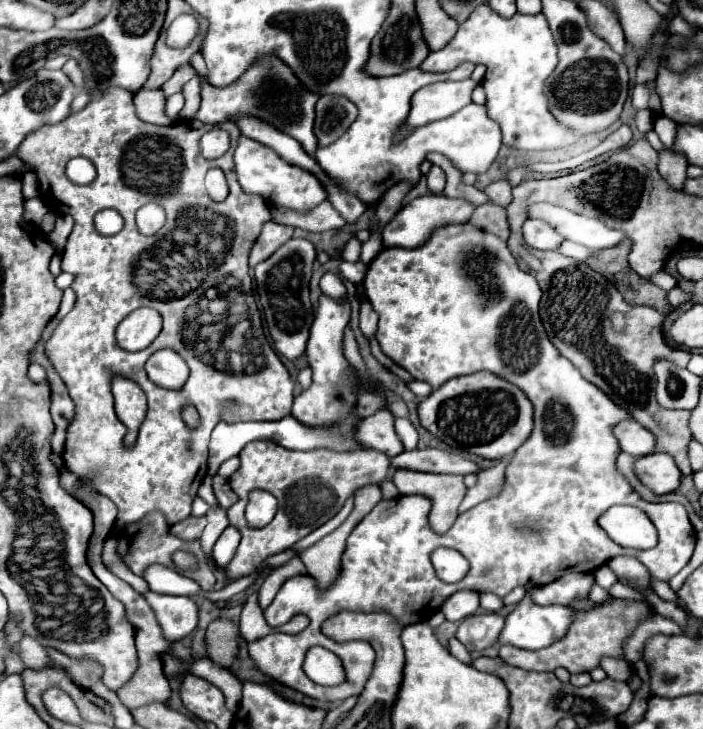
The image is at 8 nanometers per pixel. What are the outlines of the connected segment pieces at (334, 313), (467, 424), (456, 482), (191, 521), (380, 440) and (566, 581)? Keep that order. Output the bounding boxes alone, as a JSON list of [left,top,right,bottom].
[[294,296,356,426],[418,370,534,460],[392,470,466,534],[170,516,206,540],[354,410,404,458],[532,572,594,606]]

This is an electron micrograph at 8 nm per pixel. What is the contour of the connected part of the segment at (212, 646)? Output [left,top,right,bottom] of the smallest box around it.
[205,620,239,667]

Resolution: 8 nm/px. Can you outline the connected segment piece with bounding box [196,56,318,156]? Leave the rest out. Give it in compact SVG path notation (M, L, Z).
M266 56L260 62L256 62L236 84L226 88L210 86L208 82L202 82L202 104L196 112L196 120L218 126L228 116L234 116L236 112L246 112L260 116L262 120L274 124L282 132L296 138L304 150L314 156L316 152L316 136L312 132L314 126L314 106L318 96L308 92L304 86L300 86L300 80L294 76L294 72L276 56Z

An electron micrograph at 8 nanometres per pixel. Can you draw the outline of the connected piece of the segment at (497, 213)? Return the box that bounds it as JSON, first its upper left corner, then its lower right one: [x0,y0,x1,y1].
[470,202,508,240]

